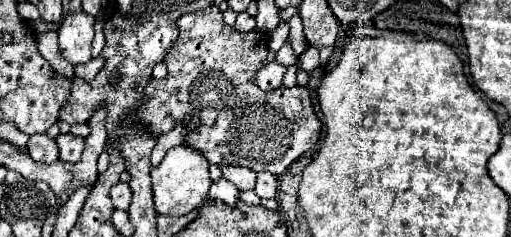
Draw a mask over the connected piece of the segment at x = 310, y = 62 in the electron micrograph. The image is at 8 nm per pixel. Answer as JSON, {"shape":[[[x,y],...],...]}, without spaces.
{"shape":[[[308,46],[308,48],[302,52],[302,56],[300,56],[300,68],[302,68],[306,74],[312,74],[316,66],[318,66],[318,50],[312,48],[312,46]]]}

